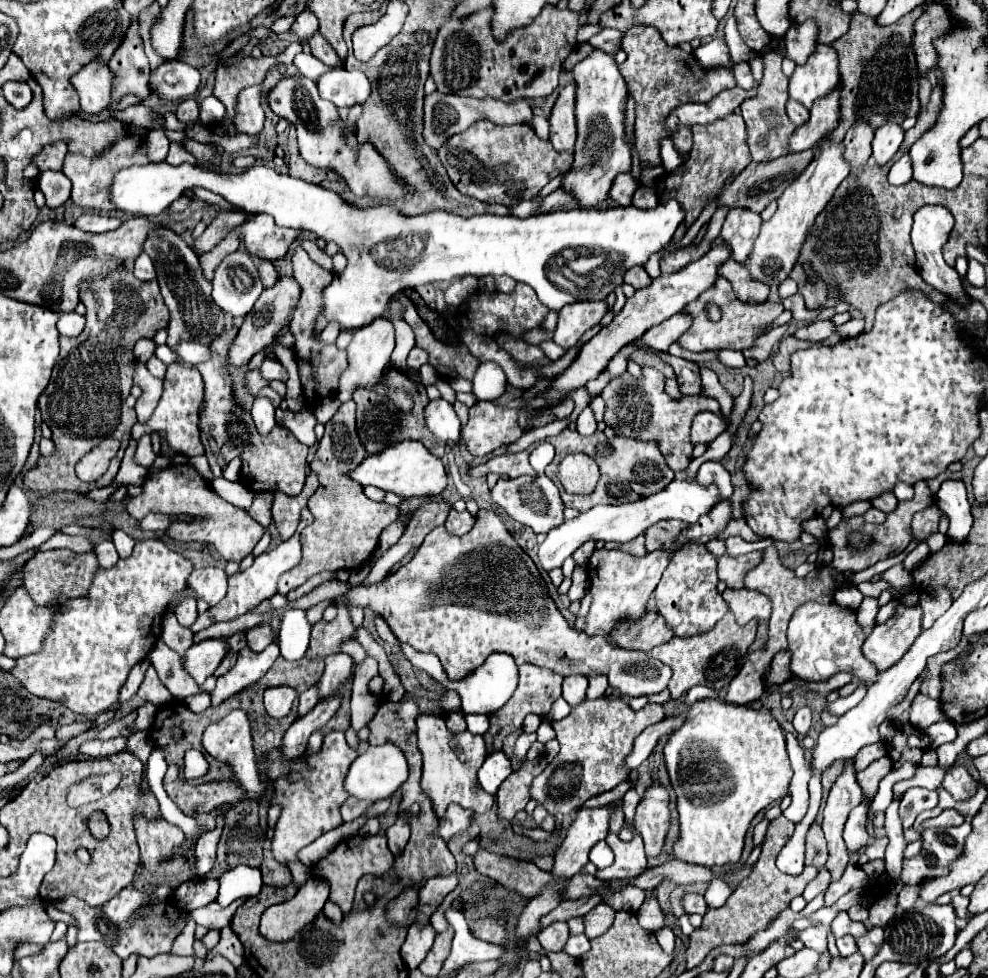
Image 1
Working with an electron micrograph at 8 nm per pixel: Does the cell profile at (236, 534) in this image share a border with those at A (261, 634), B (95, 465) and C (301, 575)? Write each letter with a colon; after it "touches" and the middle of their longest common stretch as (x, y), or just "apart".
A: apart
B: apart
C: apart

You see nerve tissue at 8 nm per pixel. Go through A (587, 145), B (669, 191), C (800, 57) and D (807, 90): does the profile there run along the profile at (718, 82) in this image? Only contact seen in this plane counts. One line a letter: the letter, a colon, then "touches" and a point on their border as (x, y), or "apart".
A: touches (623, 79)
B: touches (692, 140)
C: apart
D: apart

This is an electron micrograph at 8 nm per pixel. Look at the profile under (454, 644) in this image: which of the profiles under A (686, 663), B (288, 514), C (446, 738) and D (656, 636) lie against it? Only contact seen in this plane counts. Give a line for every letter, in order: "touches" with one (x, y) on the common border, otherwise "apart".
A: touches (663, 663)
B: apart
C: apart
D: touches (625, 648)

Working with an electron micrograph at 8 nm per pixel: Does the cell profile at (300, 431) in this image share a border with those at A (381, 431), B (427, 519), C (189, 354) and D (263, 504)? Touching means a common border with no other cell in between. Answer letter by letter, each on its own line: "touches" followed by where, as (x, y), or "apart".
A: apart
B: apart
C: apart
D: apart

